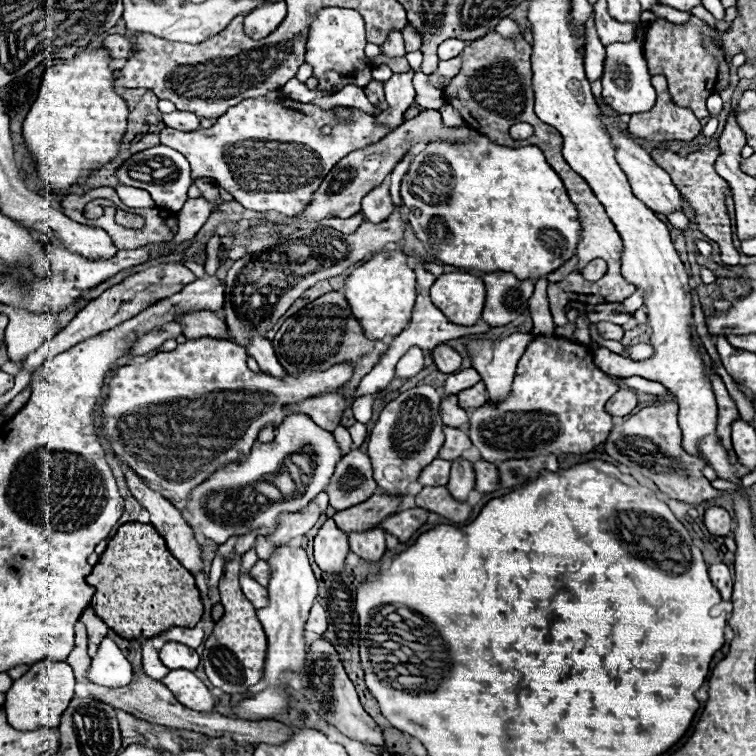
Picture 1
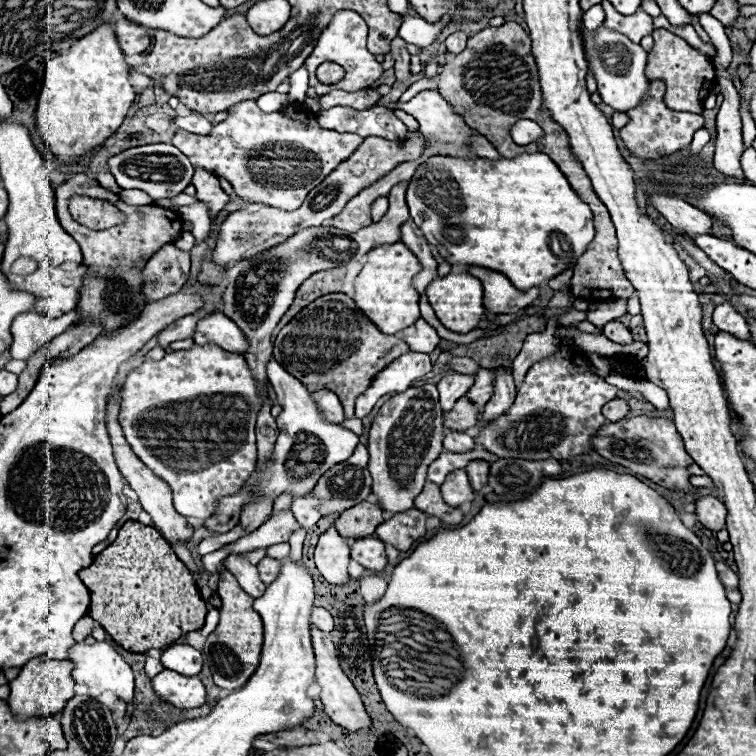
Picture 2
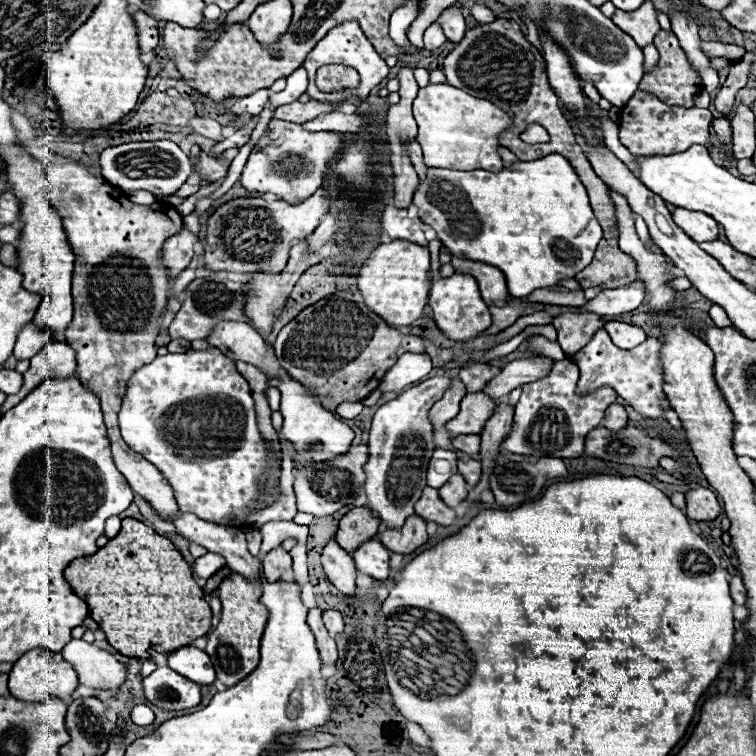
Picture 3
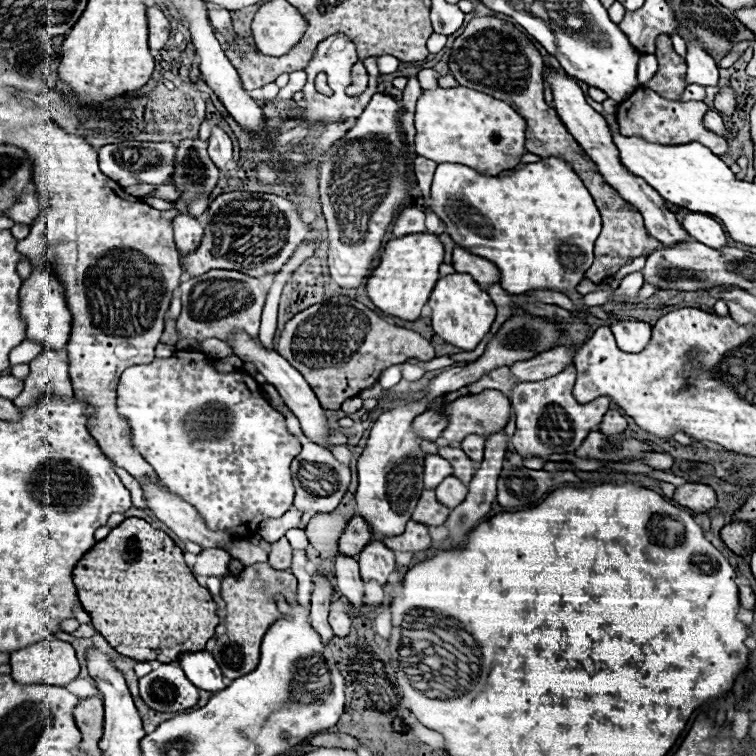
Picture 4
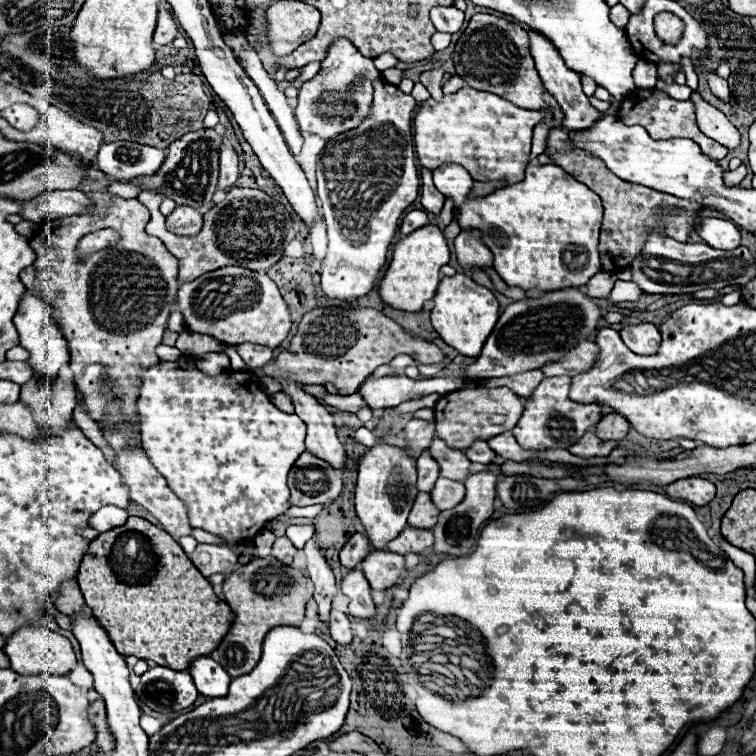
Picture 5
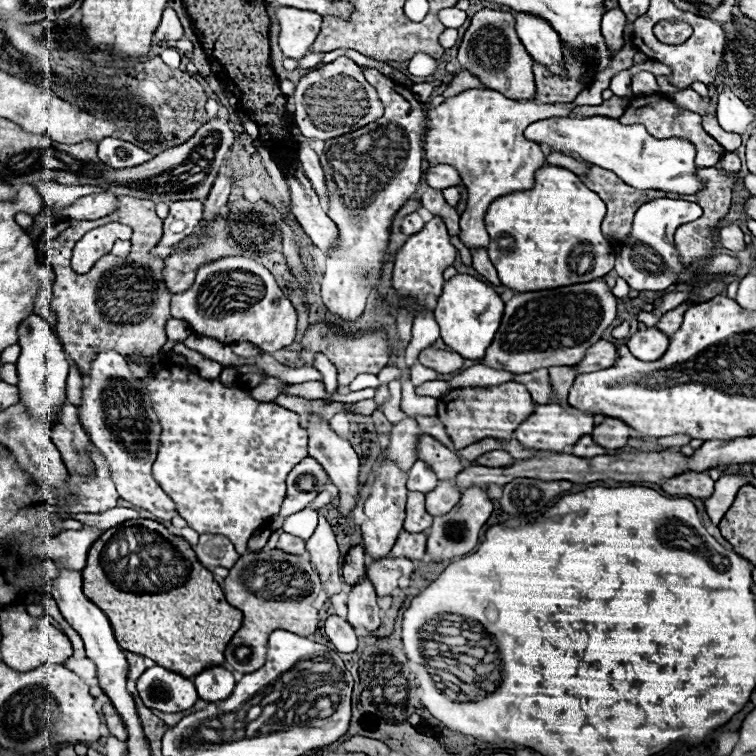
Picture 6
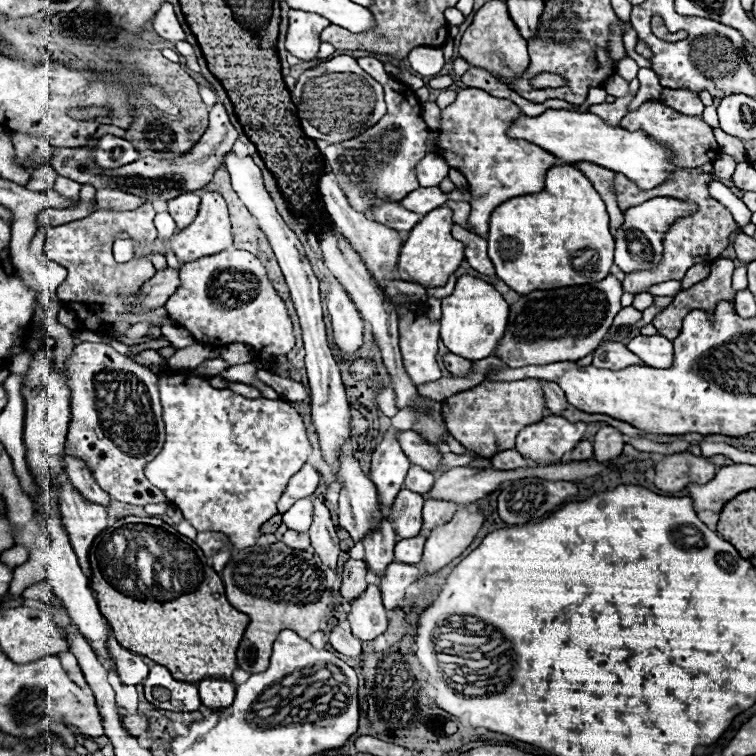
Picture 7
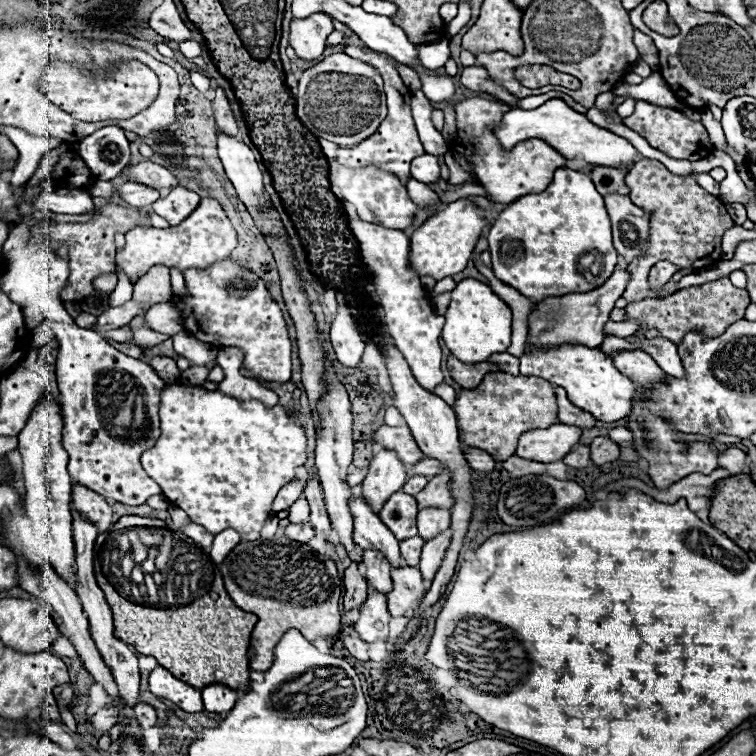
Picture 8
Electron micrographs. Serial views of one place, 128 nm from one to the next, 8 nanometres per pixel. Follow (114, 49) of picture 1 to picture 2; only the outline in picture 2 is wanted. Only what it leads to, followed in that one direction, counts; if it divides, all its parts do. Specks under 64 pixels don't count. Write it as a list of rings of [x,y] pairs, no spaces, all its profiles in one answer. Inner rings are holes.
[[[120,18],[116,22],[116,32],[118,32],[118,38],[120,38],[120,46],[124,48],[126,56],[132,56],[132,54],[142,54],[148,50],[148,46],[152,44],[152,38],[150,38],[150,30],[146,26],[134,26],[134,22],[126,20],[126,18]]]

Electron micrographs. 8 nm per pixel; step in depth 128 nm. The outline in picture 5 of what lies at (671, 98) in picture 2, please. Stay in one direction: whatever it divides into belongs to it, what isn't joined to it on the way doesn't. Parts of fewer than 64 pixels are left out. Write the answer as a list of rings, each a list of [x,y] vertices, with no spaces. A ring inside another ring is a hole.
[[[658,62],[658,78],[660,80],[666,80],[666,82],[672,82],[674,80],[674,74],[680,70],[678,64],[666,64],[666,62]]]

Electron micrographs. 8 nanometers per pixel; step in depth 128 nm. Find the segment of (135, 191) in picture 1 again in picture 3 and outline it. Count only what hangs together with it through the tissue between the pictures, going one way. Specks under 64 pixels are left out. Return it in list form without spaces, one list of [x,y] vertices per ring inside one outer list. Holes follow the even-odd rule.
[[[144,190],[144,192],[128,192],[128,198],[130,198],[134,204],[140,204],[140,206],[150,206],[150,204],[158,202],[156,196],[148,194],[148,190]]]

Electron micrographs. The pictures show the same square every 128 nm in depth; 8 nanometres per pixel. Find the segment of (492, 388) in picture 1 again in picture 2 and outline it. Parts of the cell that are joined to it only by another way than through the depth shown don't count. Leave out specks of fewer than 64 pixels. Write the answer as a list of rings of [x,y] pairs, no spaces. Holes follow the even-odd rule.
[[[498,374],[494,384],[496,384],[494,396],[484,406],[482,422],[494,422],[496,418],[500,418],[500,414],[504,414],[512,406],[514,398],[516,398],[516,388],[514,388],[512,374]]]

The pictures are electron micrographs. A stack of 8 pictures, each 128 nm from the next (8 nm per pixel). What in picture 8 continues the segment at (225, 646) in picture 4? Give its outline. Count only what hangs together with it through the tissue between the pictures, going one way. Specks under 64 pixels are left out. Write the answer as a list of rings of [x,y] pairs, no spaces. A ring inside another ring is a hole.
[[[288,538],[276,540],[242,540],[220,564],[226,592],[234,604],[258,616],[250,640],[250,668],[264,672],[274,662],[276,642],[286,630],[300,630],[310,642],[316,638],[334,638],[340,634],[338,600],[342,582],[336,564],[322,558],[308,544],[292,542]]]

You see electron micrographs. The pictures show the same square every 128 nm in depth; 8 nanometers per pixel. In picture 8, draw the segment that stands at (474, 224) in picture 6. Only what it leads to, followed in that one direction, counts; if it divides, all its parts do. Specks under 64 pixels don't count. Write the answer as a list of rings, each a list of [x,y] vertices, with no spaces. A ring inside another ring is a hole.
[[[466,98],[454,108],[458,136],[452,140],[450,146],[470,162],[474,174],[478,174],[478,182],[488,190],[492,202],[510,204],[520,196],[542,192],[552,182],[554,170],[566,166],[566,158],[560,156],[558,150],[552,150],[552,146],[548,146],[544,140],[524,140],[510,152],[500,150],[492,128],[496,126],[496,120],[500,120],[500,116],[510,108],[508,104],[490,98]]]

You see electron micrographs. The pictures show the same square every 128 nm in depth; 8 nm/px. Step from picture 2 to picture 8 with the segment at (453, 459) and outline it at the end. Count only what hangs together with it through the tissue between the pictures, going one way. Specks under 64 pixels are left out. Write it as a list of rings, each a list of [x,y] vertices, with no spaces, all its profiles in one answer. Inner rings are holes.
[[[412,476],[412,478],[408,478],[408,482],[404,484],[402,492],[414,496],[414,494],[418,494],[426,484],[428,484],[428,478],[426,478],[426,476]]]

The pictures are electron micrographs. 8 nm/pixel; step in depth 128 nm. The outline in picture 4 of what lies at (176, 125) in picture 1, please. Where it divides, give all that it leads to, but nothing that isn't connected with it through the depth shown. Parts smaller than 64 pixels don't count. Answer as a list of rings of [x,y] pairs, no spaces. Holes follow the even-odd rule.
[[[218,126],[212,128],[212,136],[210,136],[210,158],[214,160],[214,164],[220,168],[222,174],[228,174],[226,164],[232,160],[232,140],[228,138],[228,134],[224,130],[220,130]]]

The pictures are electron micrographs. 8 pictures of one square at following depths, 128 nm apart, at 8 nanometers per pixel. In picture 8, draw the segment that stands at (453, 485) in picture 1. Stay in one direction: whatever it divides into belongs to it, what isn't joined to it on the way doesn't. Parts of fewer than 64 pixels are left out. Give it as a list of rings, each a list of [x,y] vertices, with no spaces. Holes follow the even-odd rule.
[[[424,508],[424,510],[420,510],[416,526],[418,526],[418,534],[424,540],[434,538],[436,534],[450,528],[450,508],[438,508],[438,510]]]

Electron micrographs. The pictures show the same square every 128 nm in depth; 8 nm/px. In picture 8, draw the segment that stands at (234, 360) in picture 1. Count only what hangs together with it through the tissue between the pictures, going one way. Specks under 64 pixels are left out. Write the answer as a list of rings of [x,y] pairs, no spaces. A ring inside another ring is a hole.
[[[168,384],[168,386],[164,388],[164,392],[162,392],[162,402],[160,402],[160,432],[162,432],[162,434],[160,434],[160,438],[156,440],[156,444],[154,444],[152,448],[148,448],[148,450],[142,454],[142,466],[144,466],[144,470],[148,472],[148,476],[152,476],[152,478],[160,484],[164,496],[166,496],[174,506],[182,508],[182,510],[190,516],[192,522],[204,526],[210,534],[218,534],[220,530],[234,528],[234,530],[238,530],[238,534],[242,536],[242,540],[258,540],[260,528],[262,528],[264,520],[272,516],[270,506],[272,506],[272,502],[274,502],[278,490],[280,490],[282,486],[286,486],[288,482],[292,482],[292,480],[294,480],[294,470],[306,462],[306,436],[304,436],[304,430],[302,430],[302,426],[298,424],[296,416],[286,410],[286,406],[276,404],[274,408],[266,408],[266,406],[264,406],[262,402],[258,402],[258,400],[242,402],[242,400],[230,398],[230,396],[218,392],[218,390],[216,390],[216,392],[208,392],[208,390],[204,390],[202,386]]]

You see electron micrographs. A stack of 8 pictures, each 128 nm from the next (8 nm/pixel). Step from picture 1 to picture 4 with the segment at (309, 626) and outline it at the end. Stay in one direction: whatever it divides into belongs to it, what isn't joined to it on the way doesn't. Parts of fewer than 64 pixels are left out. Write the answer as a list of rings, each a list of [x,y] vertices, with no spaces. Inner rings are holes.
[[[330,612],[328,622],[330,622],[330,626],[332,626],[334,634],[336,634],[336,636],[340,636],[340,638],[348,636],[348,632],[350,632],[350,628],[352,628],[350,616],[348,616],[348,614],[344,614],[344,612]]]

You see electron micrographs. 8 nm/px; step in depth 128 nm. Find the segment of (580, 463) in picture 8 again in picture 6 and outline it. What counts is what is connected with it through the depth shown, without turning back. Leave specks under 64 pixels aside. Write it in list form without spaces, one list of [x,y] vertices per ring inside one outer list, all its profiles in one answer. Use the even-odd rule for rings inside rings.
[[[588,434],[588,436],[582,436],[580,442],[574,444],[572,454],[580,454],[580,456],[588,456],[588,458],[592,458],[592,454],[606,454],[606,450],[600,448],[598,444],[594,444],[592,436]]]

